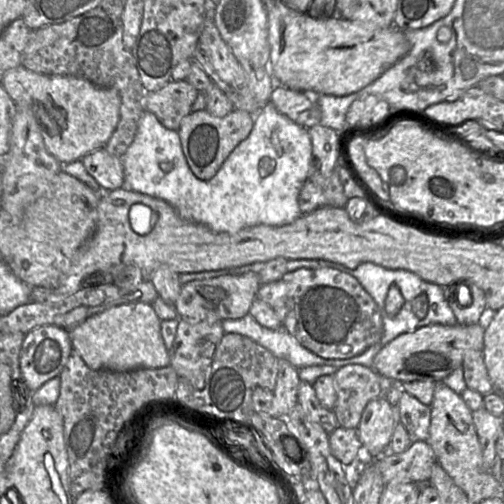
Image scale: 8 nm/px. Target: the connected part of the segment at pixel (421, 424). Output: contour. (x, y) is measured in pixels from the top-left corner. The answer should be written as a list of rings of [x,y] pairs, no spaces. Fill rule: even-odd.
[[[402,390],[398,410],[398,423],[406,428],[412,440],[427,441],[431,422],[431,407]]]

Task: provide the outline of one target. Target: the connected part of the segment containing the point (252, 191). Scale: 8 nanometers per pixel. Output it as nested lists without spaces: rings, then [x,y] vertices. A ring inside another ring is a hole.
[[[268,102],[255,114],[249,136],[231,152],[212,179],[203,181],[191,171],[178,132],[166,128],[153,113],[144,110],[135,137],[121,157],[124,169],[124,183],[121,188],[162,199],[184,220],[204,225],[214,232],[236,233],[261,224],[282,226],[292,223],[302,215],[298,198],[301,188],[310,177],[311,154],[312,144],[308,129],[279,113]],[[161,163],[172,163],[172,170],[163,172]]]

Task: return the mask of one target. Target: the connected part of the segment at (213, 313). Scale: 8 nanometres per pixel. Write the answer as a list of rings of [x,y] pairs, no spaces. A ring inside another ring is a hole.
[[[247,272],[241,275],[227,274],[188,282],[181,287],[179,296],[174,304],[178,314],[177,318],[189,324],[240,319],[249,313],[260,286],[261,281],[257,272]]]

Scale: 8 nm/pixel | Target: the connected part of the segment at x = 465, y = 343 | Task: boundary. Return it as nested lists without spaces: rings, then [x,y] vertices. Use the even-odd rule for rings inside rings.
[[[485,320],[474,325],[431,324],[412,333],[403,333],[387,343],[375,356],[372,369],[397,383],[418,379],[442,382],[456,368],[462,367],[467,350],[483,351]]]

